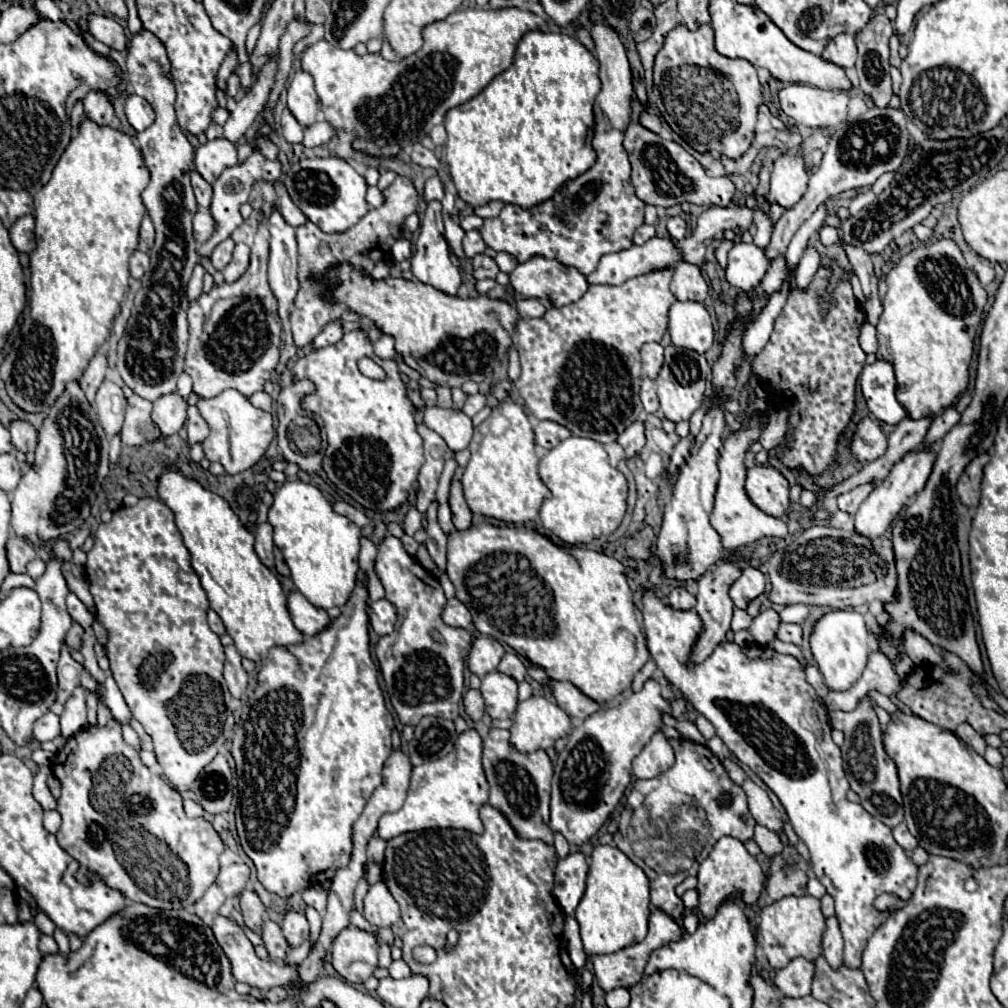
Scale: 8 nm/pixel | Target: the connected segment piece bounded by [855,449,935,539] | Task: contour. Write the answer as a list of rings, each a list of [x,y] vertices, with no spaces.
[[[917,449],[917,451],[909,453],[901,463],[897,463],[891,469],[889,477],[879,483],[879,489],[875,489],[875,493],[871,493],[867,497],[867,501],[863,501],[863,505],[855,513],[855,533],[857,535],[863,535],[867,539],[881,537],[887,531],[887,527],[891,525],[891,521],[895,519],[895,515],[901,511],[901,507],[907,503],[907,499],[911,495],[919,493],[919,489],[923,489],[929,473],[931,473],[933,461],[935,461],[935,457],[929,451]]]

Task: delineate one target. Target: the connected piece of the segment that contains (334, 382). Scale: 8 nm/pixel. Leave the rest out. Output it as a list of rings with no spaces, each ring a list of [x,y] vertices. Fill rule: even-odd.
[[[353,329],[345,333],[339,343],[295,359],[289,369],[293,381],[309,379],[315,385],[315,391],[305,395],[301,405],[305,411],[323,419],[323,429],[327,433],[323,471],[329,481],[359,505],[377,513],[393,511],[403,505],[425,457],[423,439],[417,433],[413,415],[415,407],[407,397],[397,363],[377,357],[367,331]],[[361,357],[371,357],[377,365],[385,367],[387,379],[375,381],[365,377],[357,369]]]

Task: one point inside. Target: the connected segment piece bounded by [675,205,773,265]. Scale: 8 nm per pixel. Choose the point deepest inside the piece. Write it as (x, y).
(713, 222)

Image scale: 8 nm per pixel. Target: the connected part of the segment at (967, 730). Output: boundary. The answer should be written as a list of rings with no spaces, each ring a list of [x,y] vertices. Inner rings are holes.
[[[961,723],[961,725],[955,729],[955,735],[957,735],[959,739],[963,739],[967,745],[971,745],[979,755],[985,753],[985,747],[987,747],[985,739],[983,739],[969,723]]]

